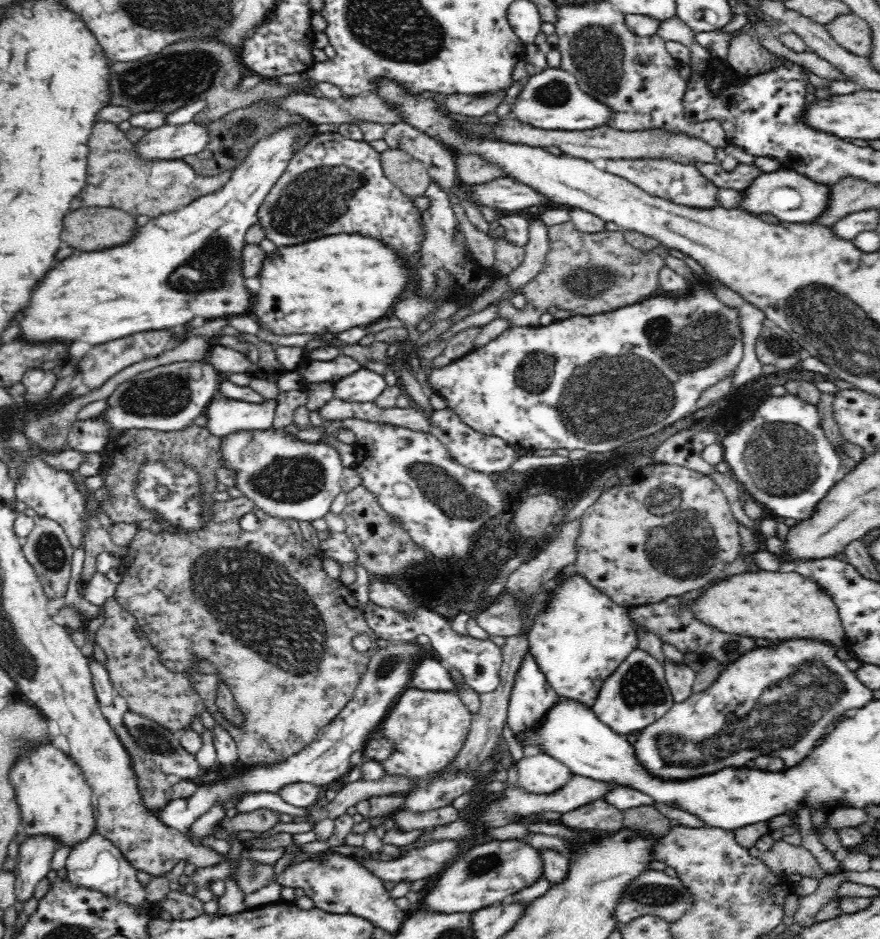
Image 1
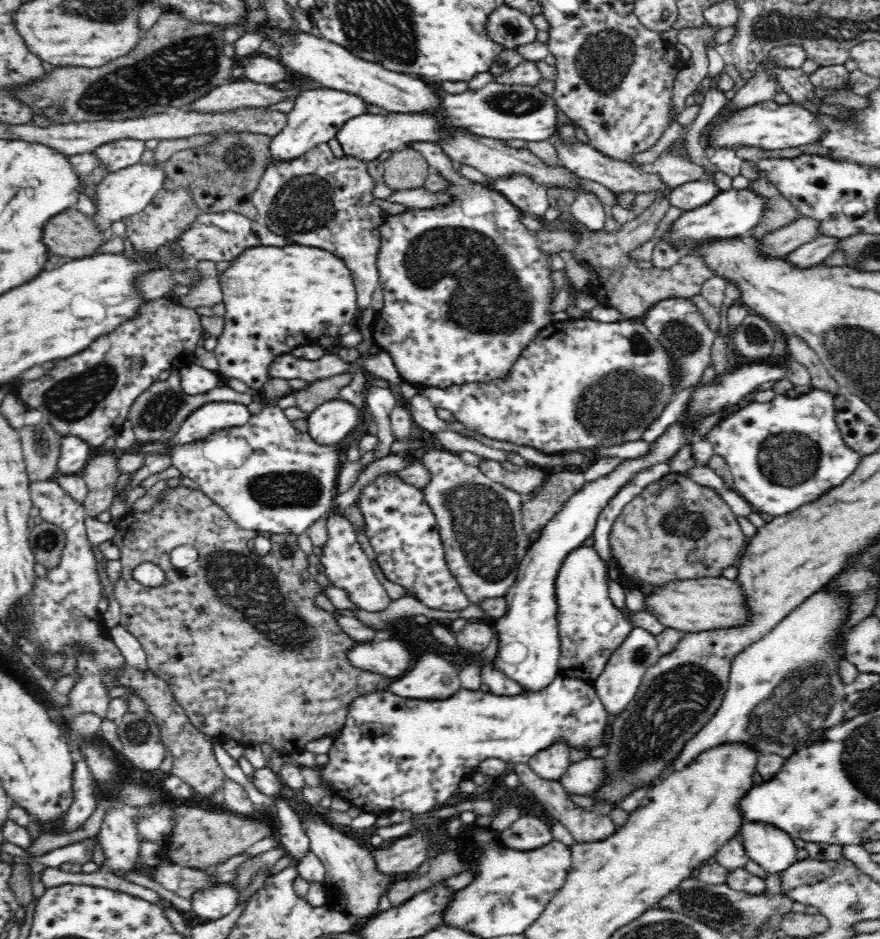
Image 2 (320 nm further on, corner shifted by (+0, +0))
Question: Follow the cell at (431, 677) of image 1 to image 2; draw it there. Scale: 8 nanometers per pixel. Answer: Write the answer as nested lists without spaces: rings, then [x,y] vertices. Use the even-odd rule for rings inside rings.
[[[398,639],[358,642],[347,653],[347,658],[356,668],[384,676],[400,677],[413,666],[414,660],[414,654],[408,652],[403,643]]]

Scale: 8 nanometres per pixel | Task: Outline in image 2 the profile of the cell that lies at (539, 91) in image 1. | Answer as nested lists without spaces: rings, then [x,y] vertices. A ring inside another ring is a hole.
[[[492,79],[482,88],[468,88],[462,93],[448,93],[440,84],[432,84],[438,106],[428,112],[389,112],[386,115],[366,113],[347,120],[337,129],[336,139],[346,158],[367,162],[377,160],[384,152],[400,152],[412,143],[442,143],[452,140],[458,131],[493,140],[546,141],[556,129],[555,100],[540,88],[519,84],[502,84]]]

